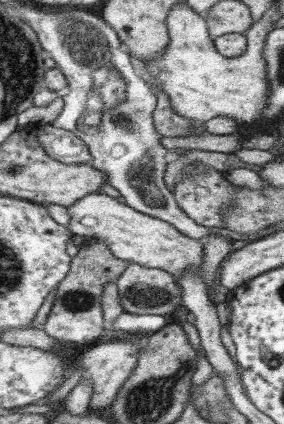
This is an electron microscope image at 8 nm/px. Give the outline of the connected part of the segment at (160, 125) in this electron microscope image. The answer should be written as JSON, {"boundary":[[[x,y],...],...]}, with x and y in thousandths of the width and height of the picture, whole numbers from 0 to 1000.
{"boundary":[[[546,203],[553,252],[539,262],[539,295],[546,309],[560,309],[574,323],[665,323],[665,318],[715,318],[729,314],[729,300],[701,283],[630,274],[602,255],[602,231],[581,212]]]}

